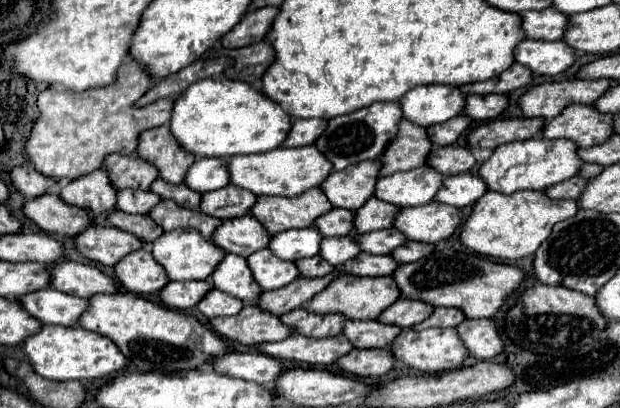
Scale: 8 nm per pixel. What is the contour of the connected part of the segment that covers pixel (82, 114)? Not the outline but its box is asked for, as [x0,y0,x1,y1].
[24,59,172,179]

